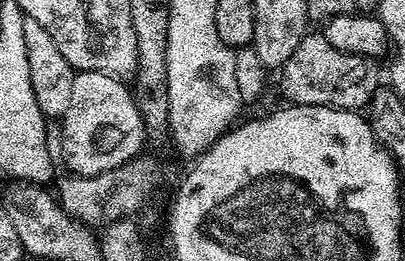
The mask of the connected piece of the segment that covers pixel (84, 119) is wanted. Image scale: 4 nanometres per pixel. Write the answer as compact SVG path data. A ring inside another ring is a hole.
M79 71L74 74L71 101L65 114L60 120L61 126L61 155L65 158L68 170L75 175L98 175L107 173L142 154L141 146L147 142L143 117L133 100L133 92L125 87L120 78L98 71Z

